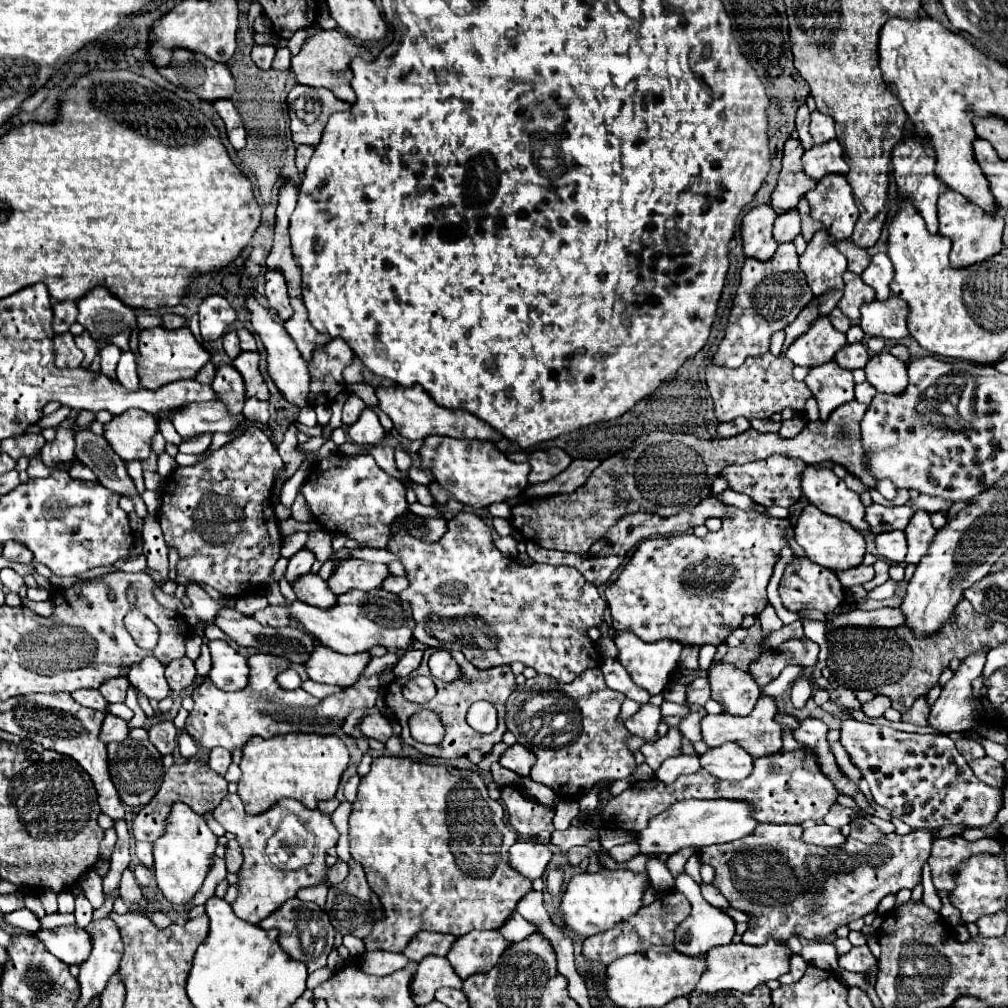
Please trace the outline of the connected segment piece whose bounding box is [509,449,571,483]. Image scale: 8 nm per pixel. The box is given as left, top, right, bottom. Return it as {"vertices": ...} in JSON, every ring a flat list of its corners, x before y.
{"vertices":[[557,449,557,451,519,451,509,455,511,461,525,461,531,465,529,473,529,483,543,483,567,469,571,463,571,457]]}

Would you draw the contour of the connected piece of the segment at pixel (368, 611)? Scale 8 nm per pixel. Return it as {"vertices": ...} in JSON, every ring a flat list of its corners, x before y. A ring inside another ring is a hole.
{"vertices":[[271,585,267,589,267,599,269,605,275,607,287,607,289,619,297,621,303,631,307,631,313,639,319,643,327,645,329,649,337,653,359,653,359,651,369,651,375,645,383,647,397,647,405,649,413,641,413,619,411,619,411,607,403,603,397,595,385,591,385,589,375,589,375,591,349,591,347,595,339,595,335,607,331,609,319,609,319,607,309,607,301,601,287,601,279,585]]}

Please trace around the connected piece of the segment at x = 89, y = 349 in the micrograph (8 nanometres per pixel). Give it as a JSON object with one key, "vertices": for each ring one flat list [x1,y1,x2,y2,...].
{"vertices":[[83,331,79,337,75,337,75,343,85,353,81,367,89,367,93,363,93,359,97,357,97,341,91,339,91,335,87,335,87,331]]}

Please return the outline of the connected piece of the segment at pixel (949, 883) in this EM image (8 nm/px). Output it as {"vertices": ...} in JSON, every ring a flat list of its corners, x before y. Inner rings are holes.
{"vertices":[[963,837,937,839,929,857,935,889,949,893,951,887,955,887,955,871,959,869,959,863,963,863,963,859,969,859,971,855,987,853,987,849,1003,849,1003,845,997,839,979,839,975,843,965,841]]}

